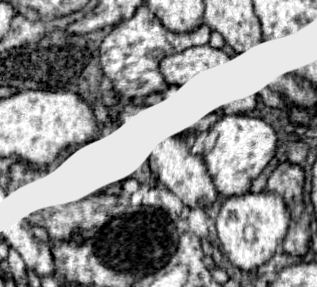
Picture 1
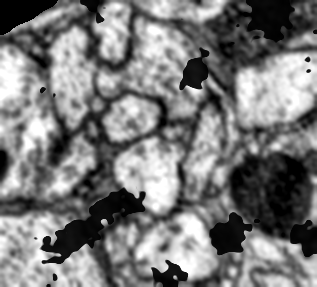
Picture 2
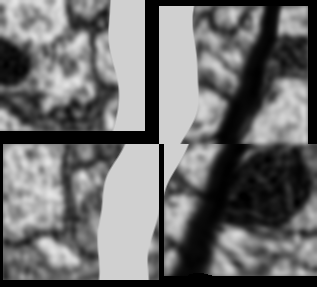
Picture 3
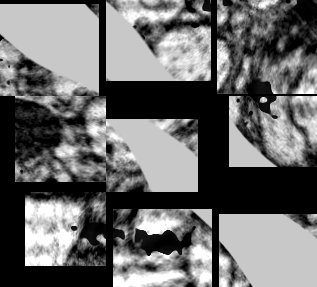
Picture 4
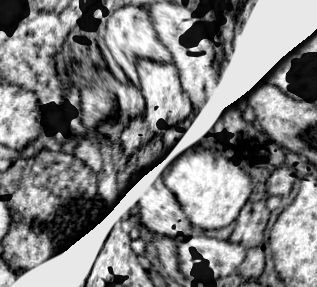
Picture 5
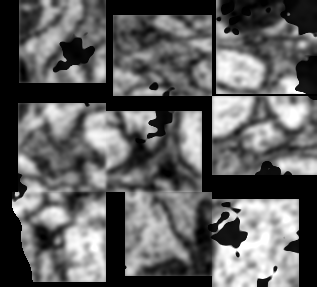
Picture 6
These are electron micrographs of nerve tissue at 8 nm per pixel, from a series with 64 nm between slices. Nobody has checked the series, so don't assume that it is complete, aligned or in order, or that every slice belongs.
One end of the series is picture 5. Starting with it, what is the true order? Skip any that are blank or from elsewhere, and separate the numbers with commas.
5, 6, 4, 1, 2, 3

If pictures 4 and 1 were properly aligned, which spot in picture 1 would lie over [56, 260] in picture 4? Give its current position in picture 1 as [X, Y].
[30, 101]

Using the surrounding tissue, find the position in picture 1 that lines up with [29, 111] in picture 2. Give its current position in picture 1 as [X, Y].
[280, 7]

